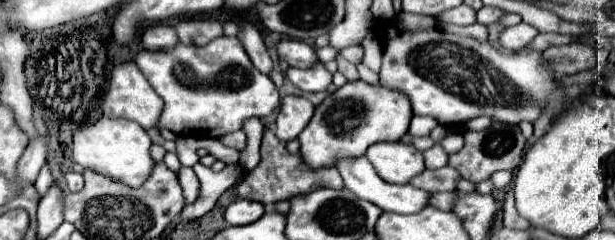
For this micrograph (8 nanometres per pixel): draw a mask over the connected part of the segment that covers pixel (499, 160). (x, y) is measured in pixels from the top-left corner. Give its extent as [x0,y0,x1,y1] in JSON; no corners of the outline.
[448,121,526,183]

